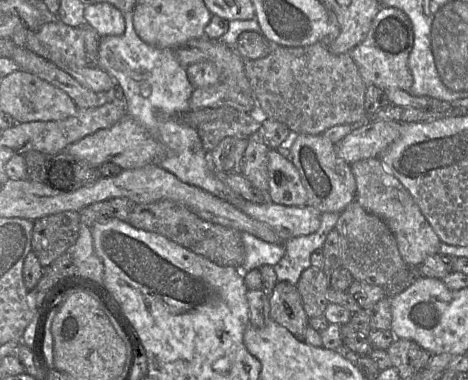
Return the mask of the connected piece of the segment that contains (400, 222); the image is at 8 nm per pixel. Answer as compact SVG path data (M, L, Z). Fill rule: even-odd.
M380 158L363 159L350 166L356 179L356 201L388 225L406 264L421 265L428 256L439 253L441 241L438 235L410 192L387 170Z

